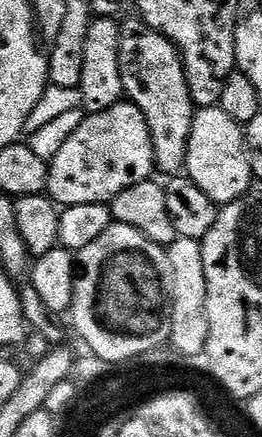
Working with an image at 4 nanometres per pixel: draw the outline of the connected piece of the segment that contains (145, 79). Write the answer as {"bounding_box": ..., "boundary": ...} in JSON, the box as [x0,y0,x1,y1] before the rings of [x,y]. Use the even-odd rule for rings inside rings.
{"bounding_box":[119,16,196,176],"boundary":[[[138,16],[122,19],[119,32],[119,67],[123,81],[123,93],[126,101],[133,103],[145,116],[149,124],[149,132],[153,140],[153,156],[155,157],[156,171],[161,175],[175,176],[186,167],[187,145],[195,119],[196,104],[191,98],[191,86],[187,83],[187,73],[183,67],[183,58],[179,49],[163,34],[151,30]]]}

